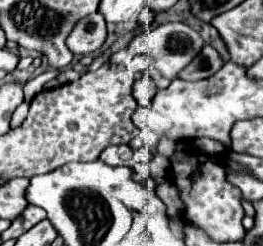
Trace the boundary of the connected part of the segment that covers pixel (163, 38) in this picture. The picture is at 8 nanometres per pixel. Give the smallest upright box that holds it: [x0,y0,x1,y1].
[130,23,204,81]

